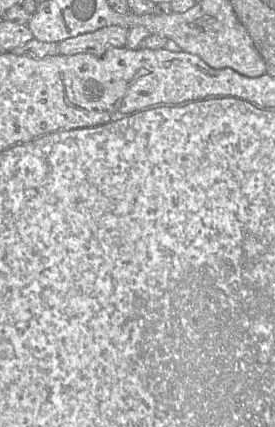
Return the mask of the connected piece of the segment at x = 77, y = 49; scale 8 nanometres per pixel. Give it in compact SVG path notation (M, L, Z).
M109 26L81 34L58 43L58 51L61 55L92 54L102 56L109 49L126 47L129 29L121 26Z

